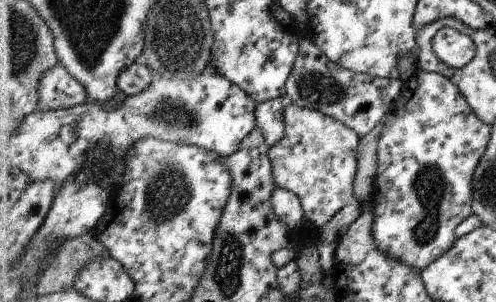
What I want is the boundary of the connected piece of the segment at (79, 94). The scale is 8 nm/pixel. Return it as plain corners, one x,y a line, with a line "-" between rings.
59,63
43,77
40,111
63,110
89,101
91,97
87,86
65,64

